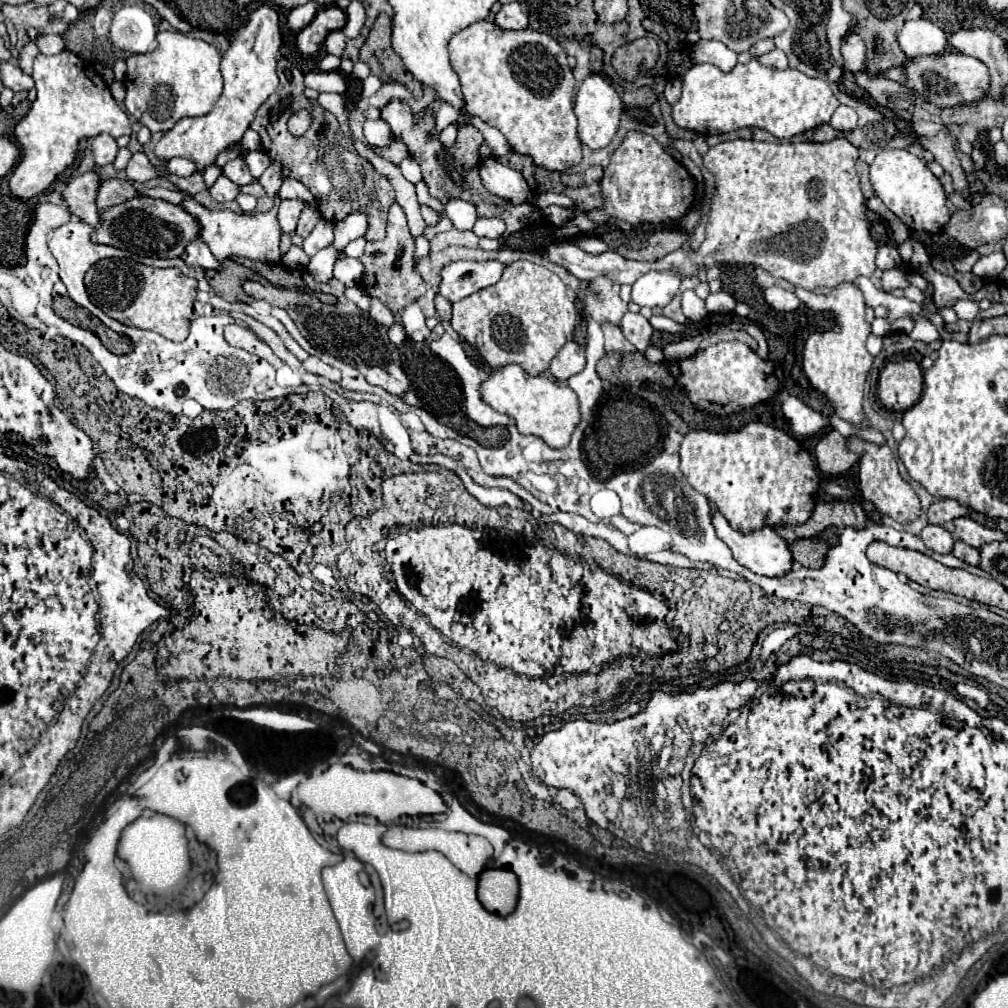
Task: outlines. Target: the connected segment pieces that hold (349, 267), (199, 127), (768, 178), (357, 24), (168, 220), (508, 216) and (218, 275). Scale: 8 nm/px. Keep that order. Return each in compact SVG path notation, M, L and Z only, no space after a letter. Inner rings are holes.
M340 257L336 259L334 263L334 277L338 281L342 281L344 285L356 285L360 281L360 275L362 275L362 263L358 259L352 259L352 257Z
M260 5L248 15L248 21L234 33L228 51L222 55L222 77L224 91L208 115L202 117L182 117L156 145L156 155L164 161L172 157L186 157L198 163L198 171L212 165L216 155L228 145L242 139L244 131L250 127L258 107L276 91L278 73L276 63L280 55L282 35L278 13L270 5Z
M842 137L832 139L830 143L812 143L812 141L764 143L752 139L722 141L710 147L708 153L704 155L704 167L714 175L716 189L710 203L706 241L702 243L698 253L676 249L660 261L644 263L644 261L624 259L614 251L600 253L600 255L586 255L572 241L558 241L558 243L550 243L544 249L544 257L552 263L562 265L566 271L570 271L574 277L582 281L590 281L598 275L604 275L620 285L624 283L632 285L640 275L660 267L676 267L682 273L682 277L688 277L688 275L696 275L698 265L710 267L720 263L732 263L732 265L752 263L764 267L774 277L782 277L788 283L804 289L814 289L818 285L838 287L842 283L854 281L860 275L870 277L876 269L874 257L878 247L870 237L868 221L864 215L864 197L854 169L856 161L858 161L858 149Z
M350 1L350 5L348 5L348 9L346 9L346 25L344 25L344 35L346 37L356 37L356 35L360 35L360 29L362 29L362 25L364 25L364 7L362 7L362 3L360 1Z
M134 197L120 205L108 207L102 211L100 225L92 233L92 243L102 243L118 249L126 249L130 253L144 257L182 257L188 239L196 239L200 227L196 227L196 219L188 215L180 205L172 205L162 199L152 197Z
M392 99L390 103L386 103L382 109L380 109L380 115L382 119L390 125L392 133L394 133L394 139L402 141L410 155L420 163L422 167L422 177L430 189L430 195L436 197L438 201L446 203L448 199L464 199L468 203L472 203L478 211L478 217L500 217L504 219L506 223L506 233L498 239L480 239L480 249L484 251L492 251L492 249L500 249L500 245L516 231L524 229L528 225L526 221L526 215L534 209L534 205L508 205L504 203L504 199L492 195L486 191L486 187L482 185L482 179L480 179L480 173L478 173L478 163L480 163L480 155L478 155L478 147L480 143L484 141L482 139L482 133L478 129L474 129L472 125L464 125L458 129L458 139L454 145L446 147L440 143L438 137L430 137L430 133L436 129L436 119L434 115L430 113L424 113L418 121L414 119L414 113L412 109L408 107L408 103L404 101L398 101L398 99Z
M224 259L220 271L206 271L206 279L220 297L228 301L246 301L242 283L246 279L258 279L258 275L232 259Z

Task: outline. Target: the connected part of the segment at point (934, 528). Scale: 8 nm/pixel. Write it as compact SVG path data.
M926 525L922 529L922 535L920 537L926 543L926 547L932 549L934 553L950 553L952 551L954 537L952 537L952 533L948 533L940 525Z

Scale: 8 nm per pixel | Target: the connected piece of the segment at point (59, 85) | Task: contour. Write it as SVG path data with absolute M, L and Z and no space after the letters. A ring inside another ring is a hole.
M64 49L56 55L38 55L34 59L32 77L38 97L28 115L14 127L22 155L8 183L12 195L20 199L30 199L32 195L46 191L56 175L72 165L78 141L82 137L96 137L106 131L118 139L120 135L132 133L130 119L112 99L108 85L84 59L72 51Z

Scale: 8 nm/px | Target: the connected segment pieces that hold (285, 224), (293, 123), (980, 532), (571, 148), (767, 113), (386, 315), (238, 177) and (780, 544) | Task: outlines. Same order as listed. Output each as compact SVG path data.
M292 199L292 201L280 201L280 209L278 209L278 221L284 233L292 235L292 231L298 225L298 217L302 213L302 209L306 207L314 207L314 201L300 201L300 199Z
M298 109L298 111L292 113L292 117L288 119L288 129L290 129L292 135L300 137L300 135L304 135L304 133L310 129L312 121L314 121L314 115L312 115L310 109Z
M970 517L954 519L954 525L956 525L954 537L962 539L964 543L968 543L968 545L972 545L972 547L982 547L984 543L998 541L998 539L1006 539L1006 535L1004 535L1002 531L988 529L988 527L980 525L980 523L976 523L976 521L970 519Z
M480 21L456 33L448 45L448 51L450 63L460 77L466 111L470 115L480 117L484 123L502 131L516 153L530 155L540 167L550 171L566 171L568 167L580 163L582 143L576 137L576 115L572 111L576 83L566 61L566 51L556 39L532 29L508 31L492 21Z
M752 59L750 63L738 63L728 73L708 63L692 65L682 77L682 97L672 105L672 117L678 127L700 135L758 127L778 139L790 139L822 123L830 123L838 107L840 101L824 79L806 77L796 69L770 69Z
M372 299L369 314L371 317L374 317L380 325L384 325L386 329L390 329L390 327L396 323L394 315L392 315L378 299Z
M242 157L238 159L232 159L228 161L224 167L222 167L222 175L226 175L230 181L234 181L236 185L250 185L254 181L254 177L250 175L248 167L246 167L246 161Z
M710 503L712 507L712 525L716 529L716 535L730 547L734 559L748 567L750 571L758 573L758 575L766 575L766 577L782 577L790 571L790 565L792 565L792 553L788 549L788 543L784 539L780 539L770 527L762 527L758 531L752 531L752 533L742 533L742 531L734 531L728 521L724 519L724 515L716 509L714 503Z

